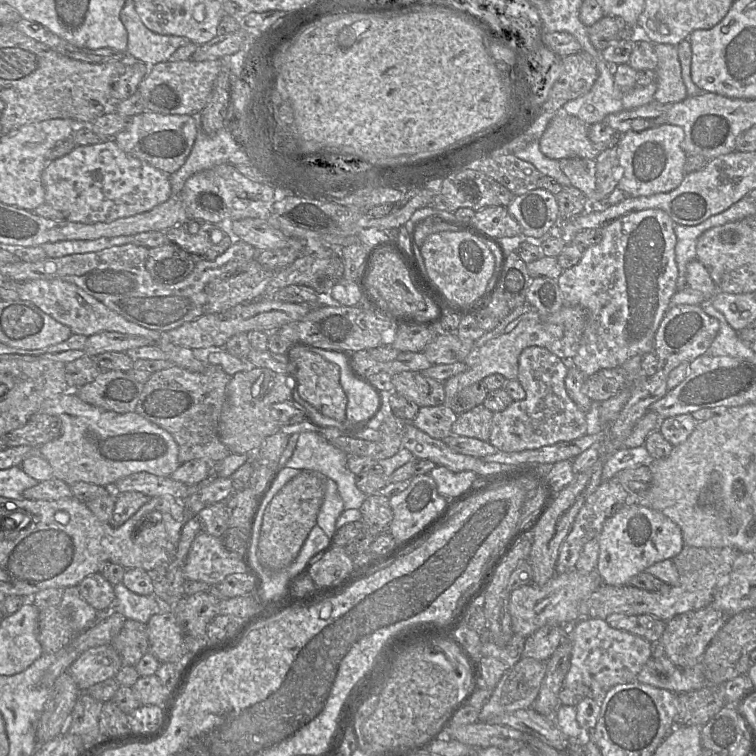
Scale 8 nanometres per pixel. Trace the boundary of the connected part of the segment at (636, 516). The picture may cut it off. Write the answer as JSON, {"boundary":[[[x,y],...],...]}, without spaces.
{"boundary":[[[624,505],[609,517],[598,537],[597,572],[603,585],[623,586],[635,575],[659,561],[673,559],[683,546],[680,527],[659,511],[640,506]]]}

